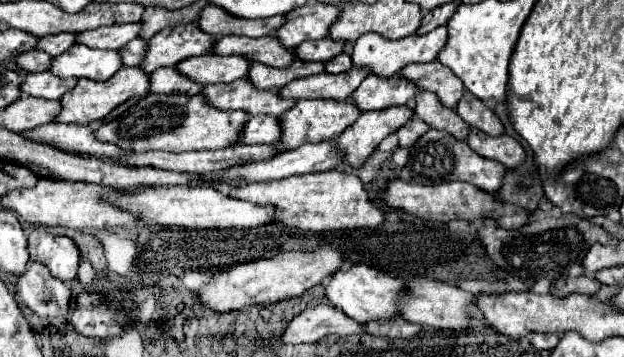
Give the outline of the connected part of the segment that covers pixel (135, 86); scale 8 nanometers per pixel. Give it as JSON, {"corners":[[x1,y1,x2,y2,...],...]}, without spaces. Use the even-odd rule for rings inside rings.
{"corners":[[121,67,121,71,117,71,117,75,113,75,113,79,109,79,105,83,93,83,89,79,79,79,77,85,73,87,73,91,67,91,59,99,61,101,61,113,53,121,55,123,91,125,93,121,105,119,105,115,109,115,115,107,119,107,127,99,143,97,147,93,149,93,149,75,145,75,137,67]]}

